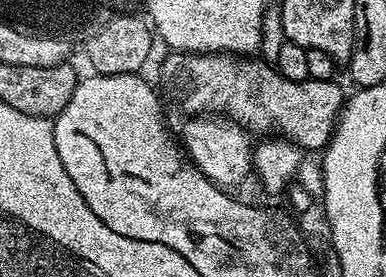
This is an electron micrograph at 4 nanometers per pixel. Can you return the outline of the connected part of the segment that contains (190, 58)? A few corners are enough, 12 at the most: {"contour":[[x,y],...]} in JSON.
{"contour":[[169,53],[185,113],[220,113],[306,152],[328,146],[347,98],[257,57]]}

